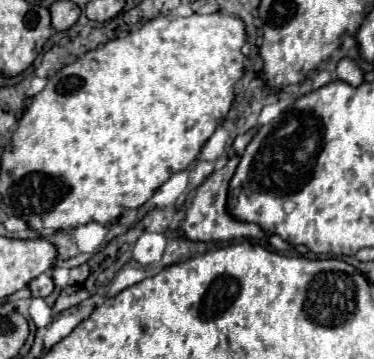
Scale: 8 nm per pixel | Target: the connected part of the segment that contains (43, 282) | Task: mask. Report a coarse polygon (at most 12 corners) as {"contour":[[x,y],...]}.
{"contour":[[41,274],[29,284],[33,296],[47,298],[55,284],[51,274]]}

